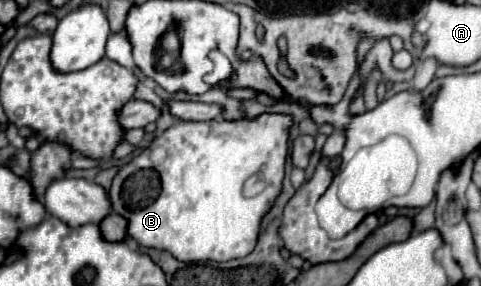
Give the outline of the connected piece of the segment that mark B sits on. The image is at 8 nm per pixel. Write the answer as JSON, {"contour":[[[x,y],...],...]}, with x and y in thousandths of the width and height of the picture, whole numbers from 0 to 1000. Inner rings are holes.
{"contour":[[[543,399],[530,420],[493,427],[364,427],[314,510],[260,573],[235,622],[227,692],[235,734],[264,762],[264,818],[301,867],[326,867],[360,888],[376,916],[447,909],[468,916],[505,902],[530,867],[543,762],[584,671],[597,552],[597,455],[605,413],[588,399]],[[547,608],[551,657],[534,685],[505,685],[505,643],[518,615]]]}

